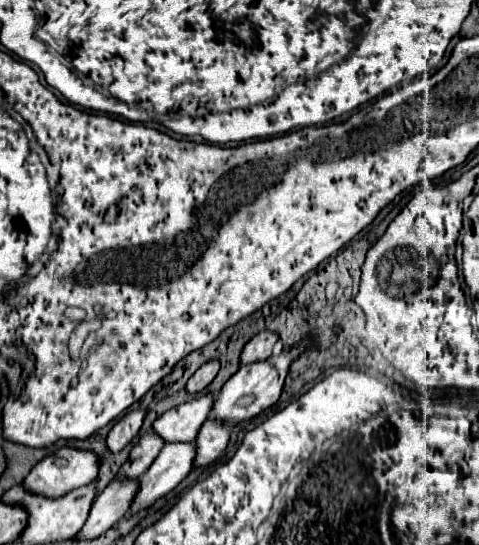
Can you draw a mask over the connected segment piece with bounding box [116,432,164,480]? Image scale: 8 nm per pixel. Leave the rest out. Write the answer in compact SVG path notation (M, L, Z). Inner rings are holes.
M148 432L144 434L138 444L132 448L128 462L120 468L120 472L116 474L116 478L134 478L138 480L148 468L150 464L156 460L158 452L162 450L164 440L160 436L156 436L156 432Z

